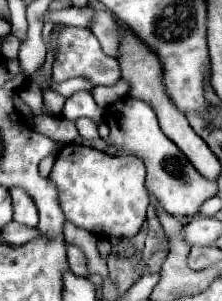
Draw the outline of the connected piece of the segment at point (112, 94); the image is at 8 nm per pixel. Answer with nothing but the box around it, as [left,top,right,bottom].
[91,80,129,108]

